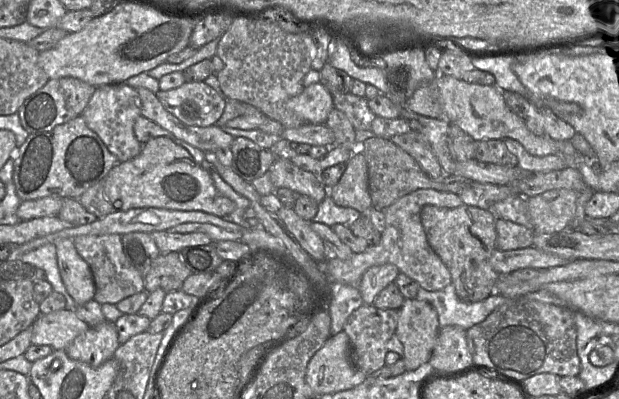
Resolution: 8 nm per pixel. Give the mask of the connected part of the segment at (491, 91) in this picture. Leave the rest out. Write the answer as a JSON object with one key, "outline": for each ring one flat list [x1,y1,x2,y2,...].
{"outline":[[437,74,432,83,415,90,405,107,429,118,446,117,474,141,511,138,518,141,531,155,543,157,555,154,555,140,532,133,523,120,507,107,502,91,496,85,468,83,463,79]]}

